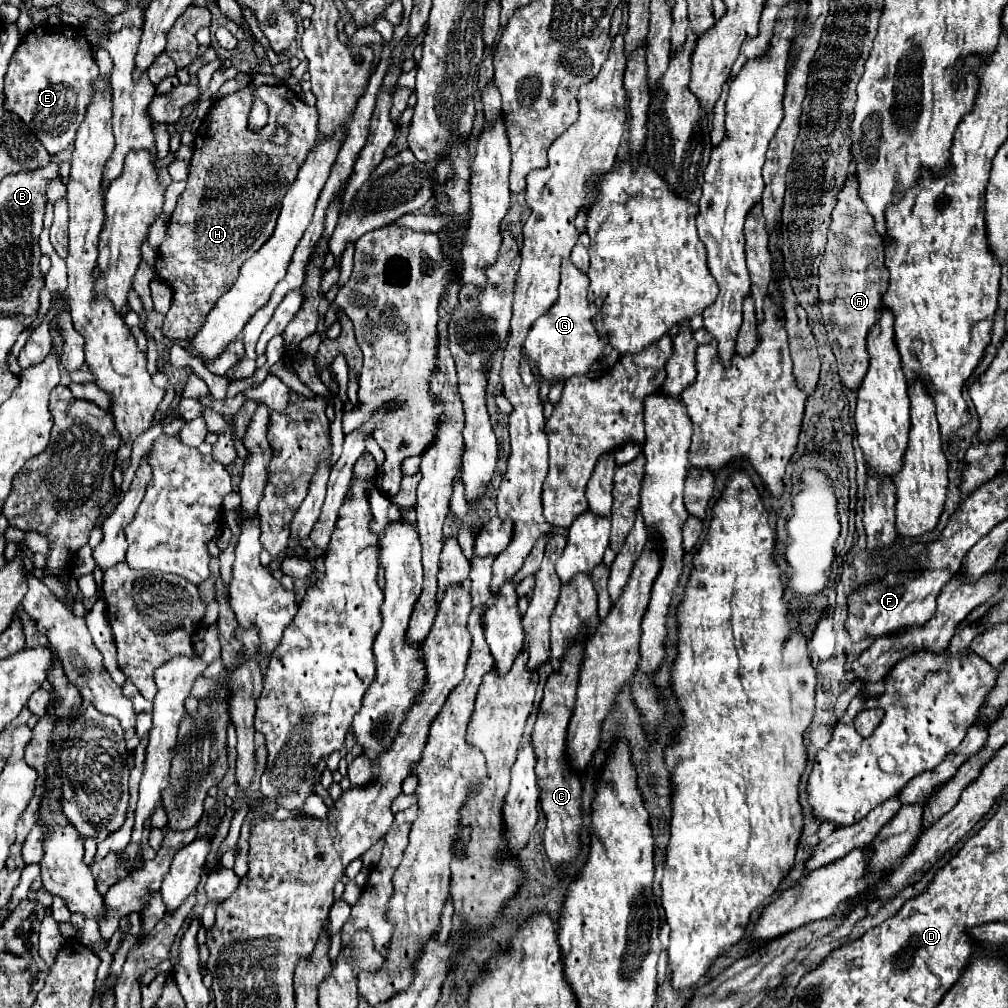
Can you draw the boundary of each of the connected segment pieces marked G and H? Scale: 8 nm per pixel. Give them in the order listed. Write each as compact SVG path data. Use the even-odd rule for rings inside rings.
M564 261L564 269L562 269L562 281L558 287L560 295L554 301L554 305L540 317L536 319L536 323L532 325L532 329L528 331L524 343L522 343L522 363L520 363L520 371L522 371L522 381L524 385L530 385L536 375L532 371L532 365L538 371L538 377L542 381L548 381L550 385L558 383L558 381L566 381L574 375L588 375L592 365L600 359L606 341L598 337L598 331L594 327L594 319L598 315L598 307L594 303L588 301L588 277L584 273L580 273L580 269L576 269L570 261Z
M282 84L248 85L214 101L196 131L186 189L172 213L168 237L158 249L156 273L174 291L170 311L162 325L166 339L184 341L192 337L192 329L196 329L200 317L212 309L212 301L236 281L240 265L268 241L286 193L284 185L296 179L298 167L316 141L316 131L316 107L306 105ZM252 97L262 99L270 111L268 125L258 133L248 131ZM298 105L302 105L302 117L298 117ZM278 123L290 123L286 145L272 143Z

